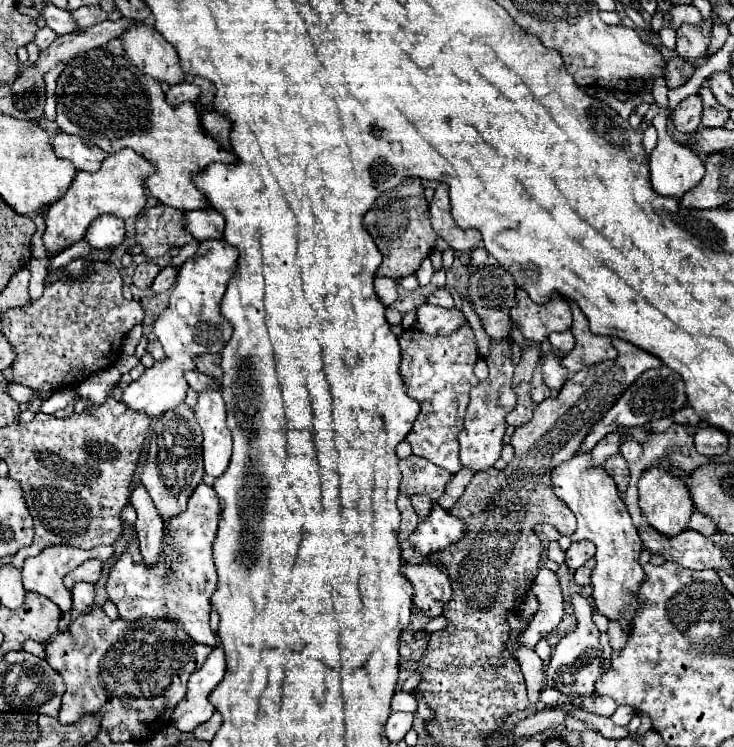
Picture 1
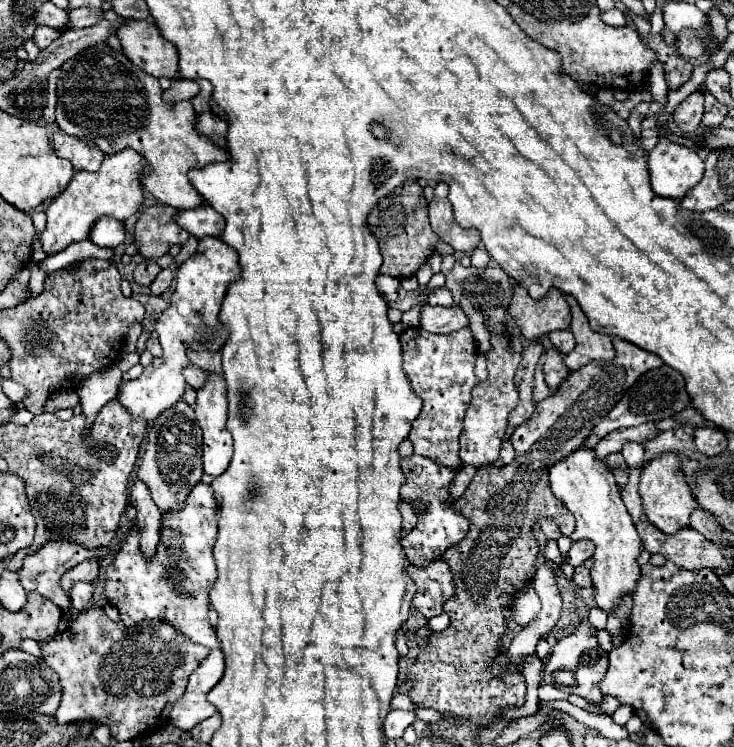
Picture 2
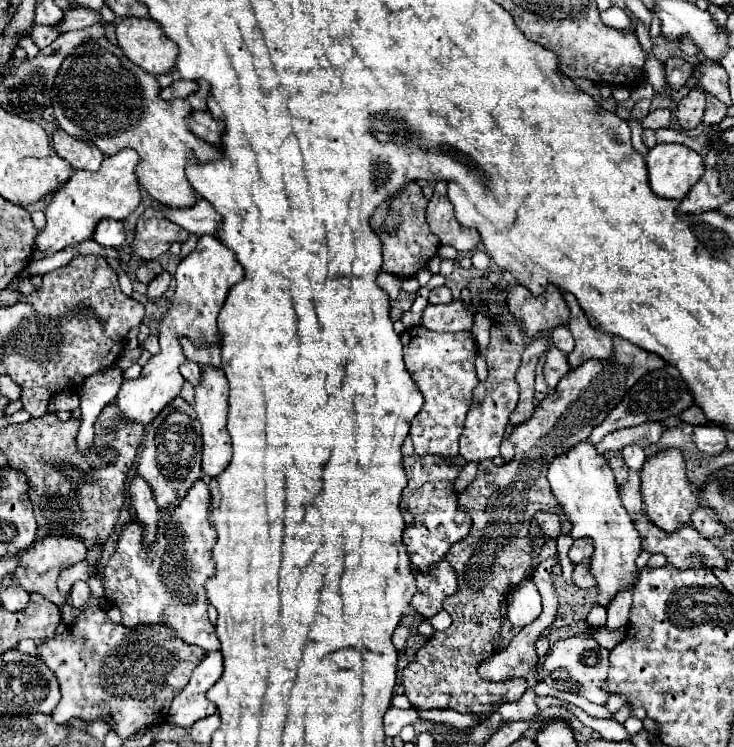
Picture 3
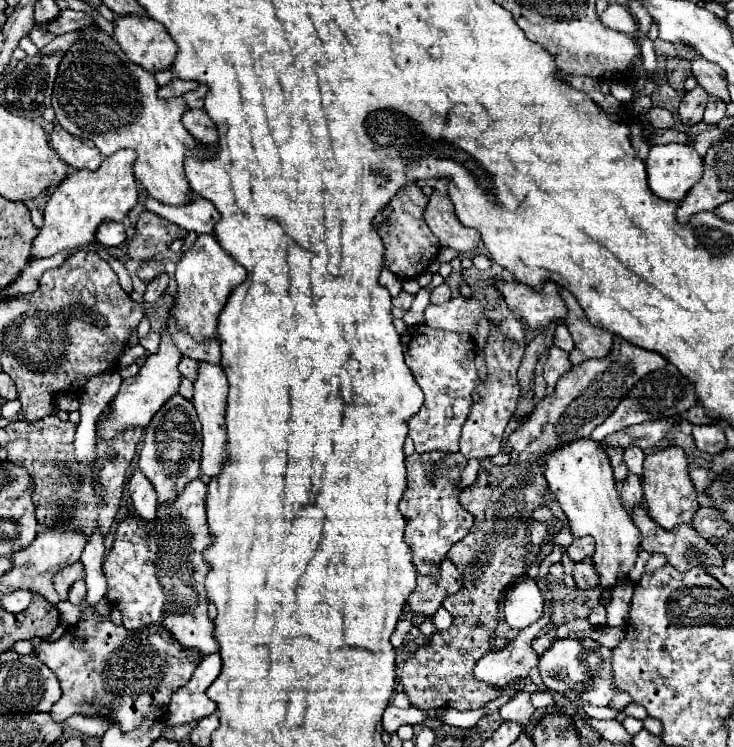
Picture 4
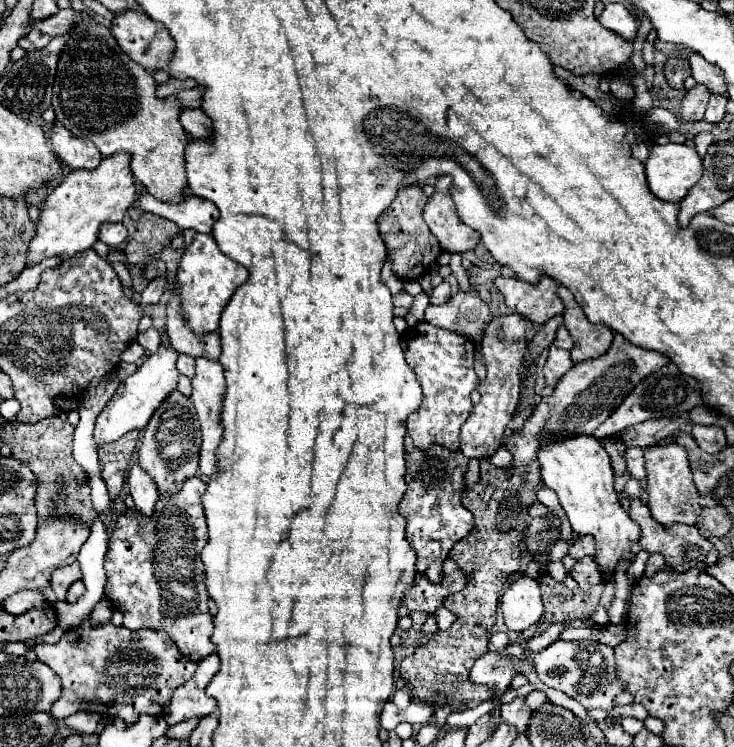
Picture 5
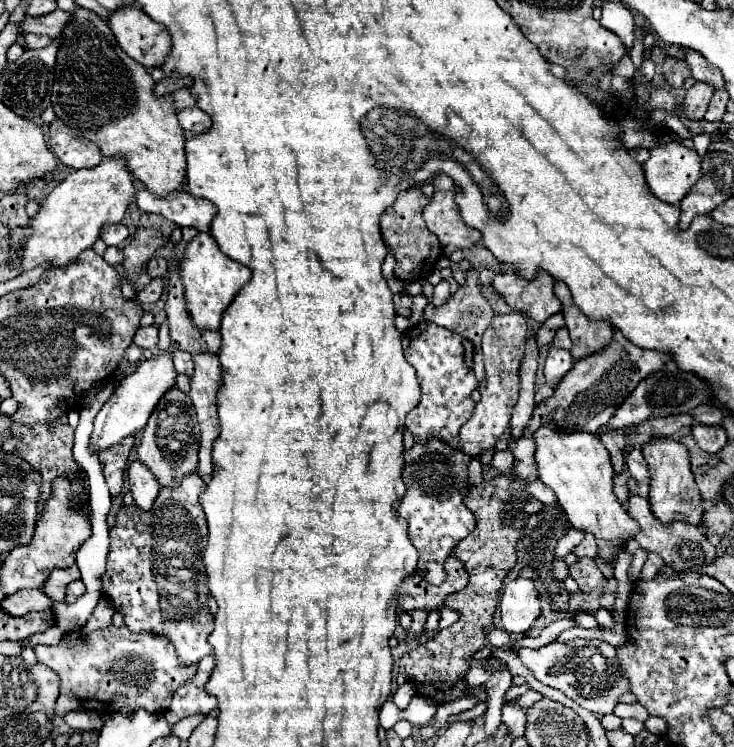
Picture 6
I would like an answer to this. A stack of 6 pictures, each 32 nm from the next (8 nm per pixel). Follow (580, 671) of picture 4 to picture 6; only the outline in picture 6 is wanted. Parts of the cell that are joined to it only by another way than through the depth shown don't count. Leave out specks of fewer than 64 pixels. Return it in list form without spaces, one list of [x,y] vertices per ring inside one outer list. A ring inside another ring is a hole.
[[[578,638],[572,642],[550,642],[538,650],[520,648],[516,654],[536,680],[564,692],[570,700],[590,712],[610,714],[616,708],[618,698],[630,692],[630,684],[624,680],[622,666],[616,658],[616,648],[602,640]]]

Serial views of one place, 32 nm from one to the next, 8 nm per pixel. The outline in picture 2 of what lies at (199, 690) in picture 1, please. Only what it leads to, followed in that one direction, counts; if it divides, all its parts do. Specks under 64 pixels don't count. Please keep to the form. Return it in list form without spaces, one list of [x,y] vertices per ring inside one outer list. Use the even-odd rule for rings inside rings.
[[[212,650],[202,664],[190,674],[184,694],[174,702],[170,722],[182,730],[192,730],[200,720],[210,718],[216,708],[206,700],[206,694],[224,674],[222,650]]]

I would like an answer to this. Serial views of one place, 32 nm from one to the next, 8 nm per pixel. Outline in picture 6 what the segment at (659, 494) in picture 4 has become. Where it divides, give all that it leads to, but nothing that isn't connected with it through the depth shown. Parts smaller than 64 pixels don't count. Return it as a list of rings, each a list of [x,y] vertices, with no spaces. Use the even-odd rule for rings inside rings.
[[[660,436],[658,440],[650,440],[642,446],[644,458],[648,462],[648,468],[652,472],[652,480],[650,480],[650,508],[652,514],[660,520],[660,522],[672,522],[672,520],[686,520],[694,526],[700,526],[704,520],[704,504],[700,500],[700,490],[696,488],[692,470],[690,470],[690,456],[688,456],[688,448],[674,440],[674,438],[664,438]]]

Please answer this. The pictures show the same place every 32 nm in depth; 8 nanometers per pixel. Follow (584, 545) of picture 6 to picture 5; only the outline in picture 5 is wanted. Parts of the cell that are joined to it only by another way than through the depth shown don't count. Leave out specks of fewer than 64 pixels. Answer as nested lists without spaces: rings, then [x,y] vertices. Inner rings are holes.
[[[586,534],[586,536],[582,536],[572,548],[570,548],[570,552],[568,552],[570,556],[574,556],[576,560],[580,560],[580,558],[584,558],[584,556],[594,556],[596,554],[596,544],[594,544],[594,536],[590,536],[590,534]]]

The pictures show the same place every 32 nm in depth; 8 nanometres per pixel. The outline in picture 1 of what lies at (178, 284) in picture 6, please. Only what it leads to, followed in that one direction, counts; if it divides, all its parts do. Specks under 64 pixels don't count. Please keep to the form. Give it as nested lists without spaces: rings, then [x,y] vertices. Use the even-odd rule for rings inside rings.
[[[200,354],[194,358],[196,368],[200,368],[200,372],[212,376],[212,378],[222,378],[222,368],[220,368],[220,354]]]

